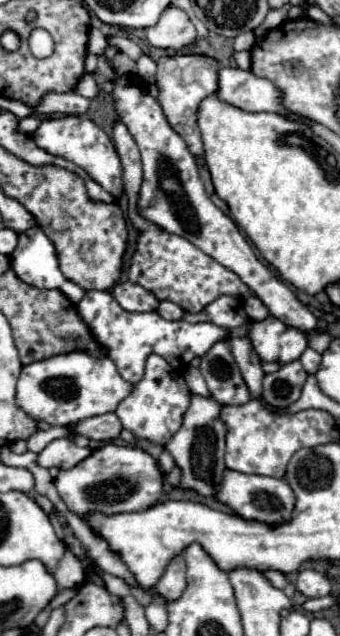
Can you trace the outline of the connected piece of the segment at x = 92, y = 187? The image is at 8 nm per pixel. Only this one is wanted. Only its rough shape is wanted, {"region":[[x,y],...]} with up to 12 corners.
{"region":[[81,174],[87,184],[91,200],[117,202],[107,190],[103,190],[93,178]]}

